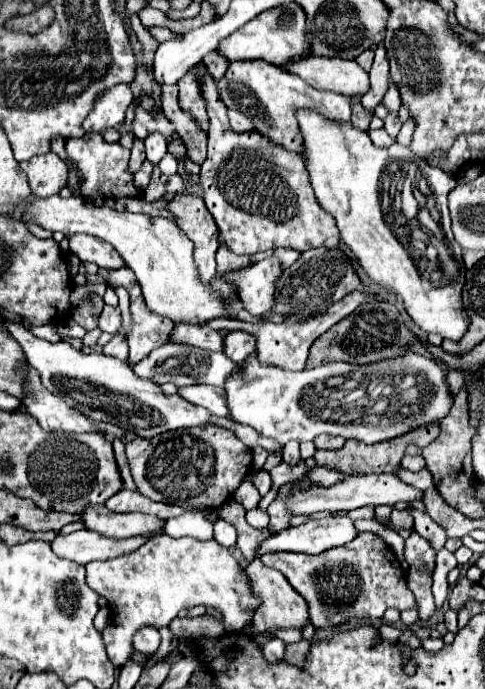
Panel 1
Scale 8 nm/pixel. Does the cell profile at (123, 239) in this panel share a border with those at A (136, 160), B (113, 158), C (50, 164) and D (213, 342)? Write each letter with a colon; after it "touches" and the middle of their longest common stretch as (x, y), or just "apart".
A: apart
B: touches (125, 210)
C: touches (44, 196)
D: touches (189, 323)

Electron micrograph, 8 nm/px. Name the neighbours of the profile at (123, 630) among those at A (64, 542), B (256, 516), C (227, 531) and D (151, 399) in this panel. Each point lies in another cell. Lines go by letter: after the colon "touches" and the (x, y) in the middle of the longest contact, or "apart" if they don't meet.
A: touches (116, 556)
B: apart
C: touches (220, 544)
D: apart

